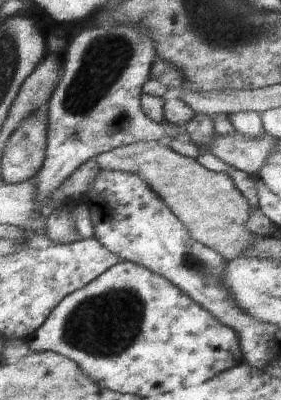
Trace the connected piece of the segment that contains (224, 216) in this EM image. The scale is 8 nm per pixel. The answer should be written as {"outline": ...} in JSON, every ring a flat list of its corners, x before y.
{"outline":[[158,141,135,142,126,146,119,146,114,150,96,155,95,161,101,170,139,174,148,183,148,186,153,188,156,196,161,198,179,218,192,238,222,255,226,261,244,255,244,251,257,238,263,238,253,235,243,228,243,224,249,215,249,205,227,172,212,172,203,167,197,160,179,154,177,151,173,151,171,147,161,147]]}

